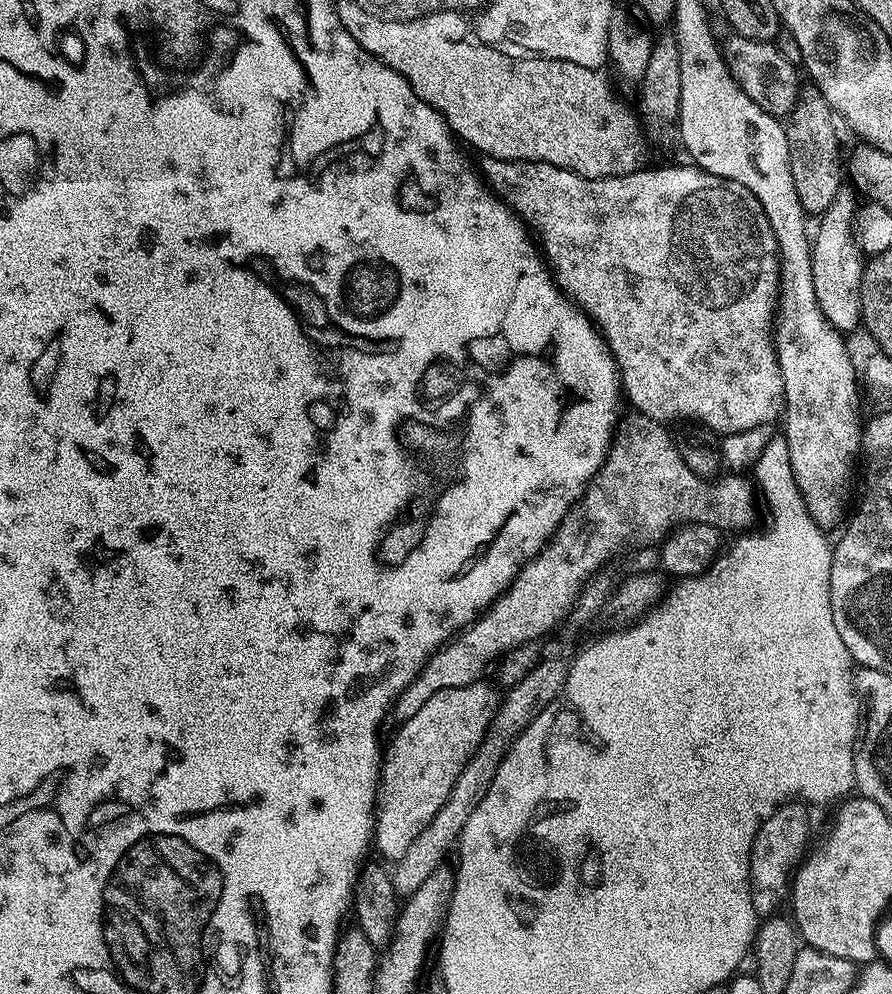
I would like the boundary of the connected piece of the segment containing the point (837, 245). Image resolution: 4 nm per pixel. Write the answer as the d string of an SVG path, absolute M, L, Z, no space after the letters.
M841 186L838 194L834 194L834 202L819 217L820 225L814 228L814 235L811 237L812 242L812 269L814 270L814 294L818 298L818 306L822 314L826 314L828 321L834 325L842 334L849 334L862 324L860 314L860 281L864 275L865 265L860 264L862 249L860 241L854 231L854 221L858 215L858 203L856 196L848 189L848 186Z

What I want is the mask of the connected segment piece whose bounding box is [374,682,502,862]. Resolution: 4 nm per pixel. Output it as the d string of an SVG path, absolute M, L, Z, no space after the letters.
M477 682L450 690L438 690L438 694L434 694L434 698L430 698L430 702L422 706L422 710L418 710L401 723L404 725L397 730L396 737L389 744L387 741L380 766L380 790L374 833L375 851L380 851L385 856L385 861L395 862L402 858L402 854L406 854L410 842L414 842L414 838L418 838L418 833L426 827L426 822L430 822L430 818L438 814L442 802L450 798L450 790L454 790L458 774L462 774L466 762L470 762L474 750L478 750L502 699L501 693L496 693L494 685L484 683Z

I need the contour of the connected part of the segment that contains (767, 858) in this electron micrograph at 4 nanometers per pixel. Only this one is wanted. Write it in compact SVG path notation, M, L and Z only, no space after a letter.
M785 802L769 814L756 832L756 840L752 844L750 854L750 878L752 880L752 901L757 917L768 918L777 911L780 903L785 903L786 897L790 892L790 885L794 879L794 873L798 865L805 859L806 851L804 847L808 844L808 816L804 813L805 805L800 802Z

